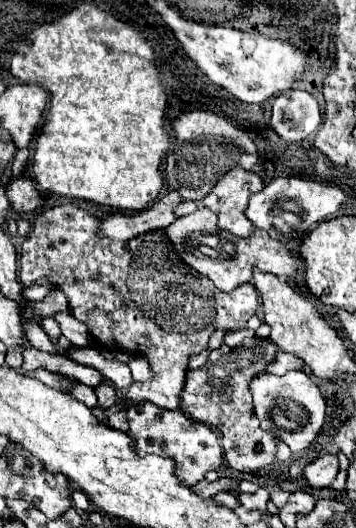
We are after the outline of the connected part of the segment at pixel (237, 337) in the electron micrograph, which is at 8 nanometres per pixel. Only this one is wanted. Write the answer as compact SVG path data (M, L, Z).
M242 329L242 331L234 331L234 333L226 333L226 335L224 335L224 343L230 345L230 347L234 347L234 345L240 345L246 337L252 337L252 335L254 335L254 331L250 331L250 329Z

